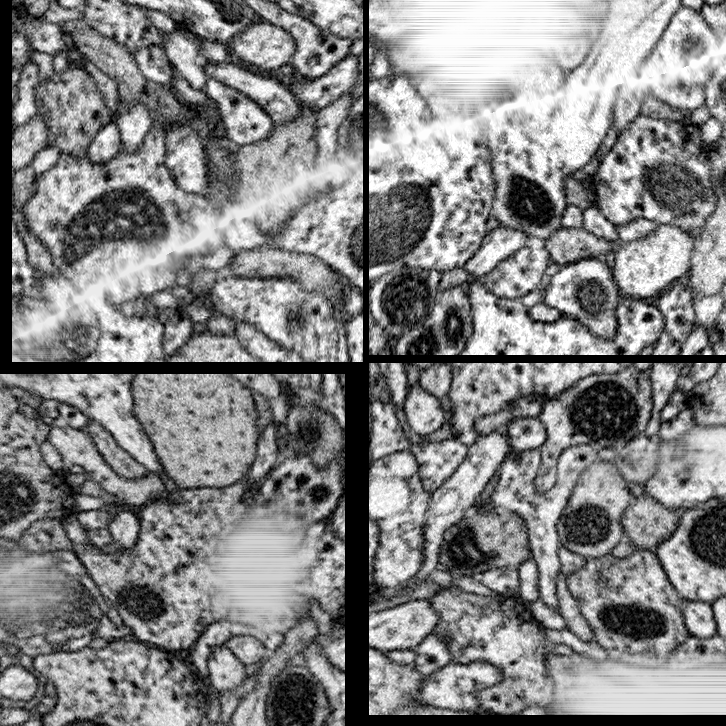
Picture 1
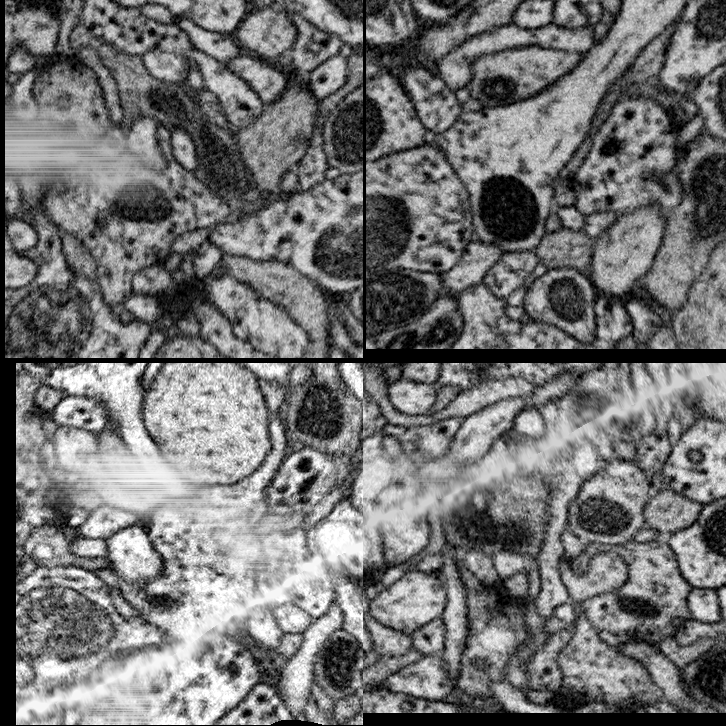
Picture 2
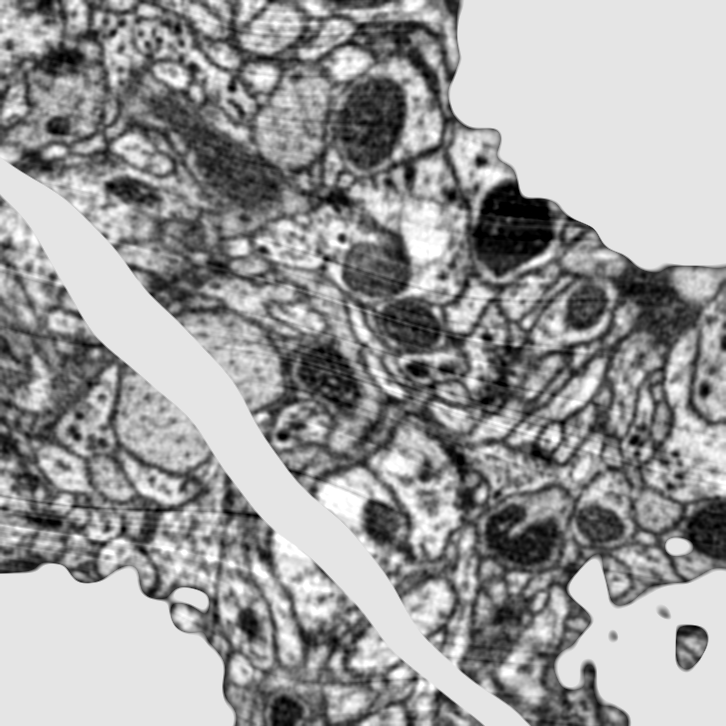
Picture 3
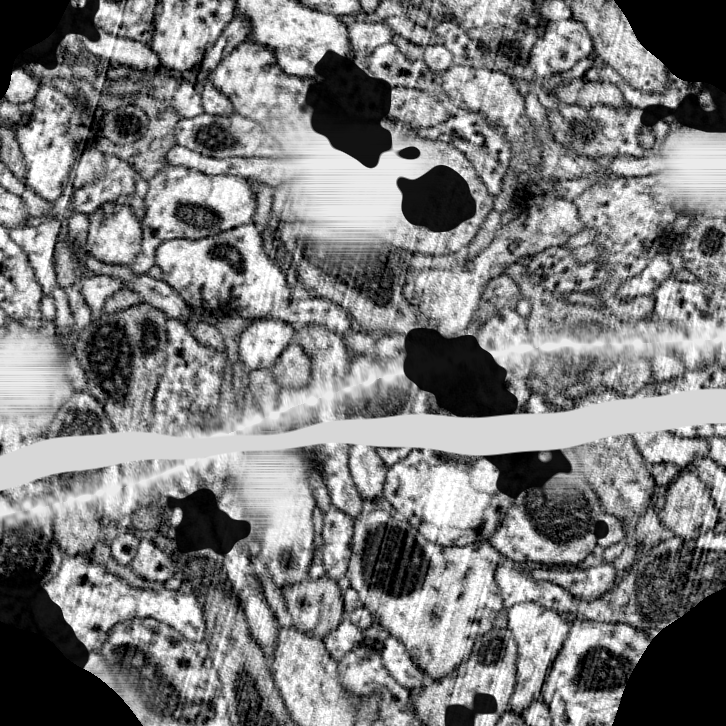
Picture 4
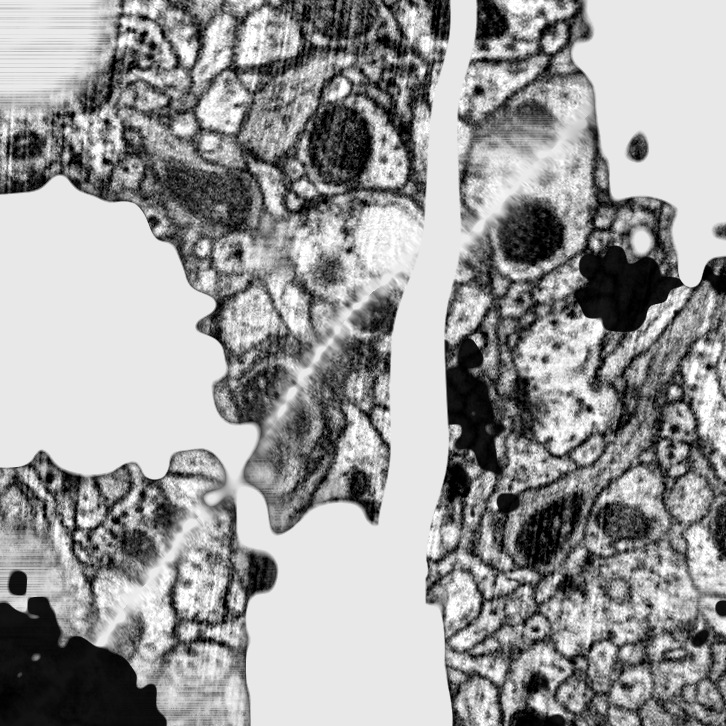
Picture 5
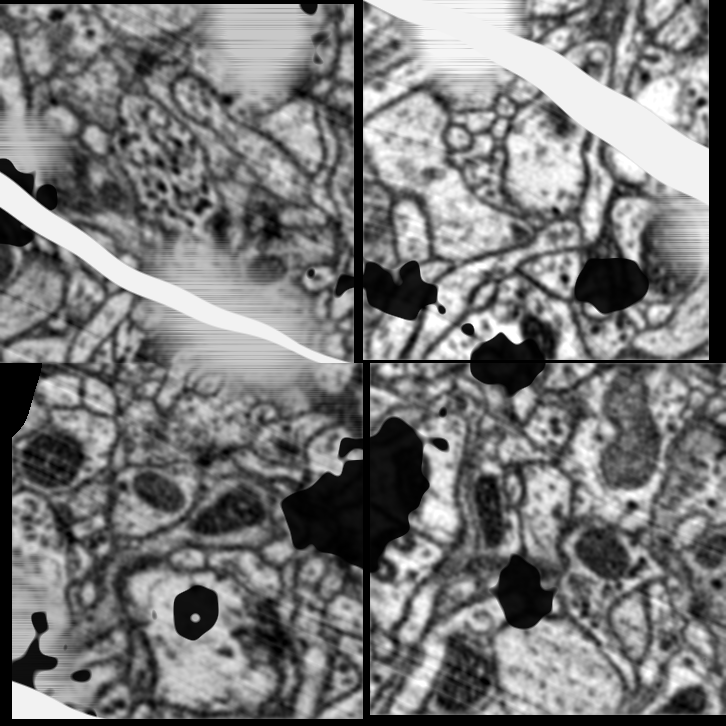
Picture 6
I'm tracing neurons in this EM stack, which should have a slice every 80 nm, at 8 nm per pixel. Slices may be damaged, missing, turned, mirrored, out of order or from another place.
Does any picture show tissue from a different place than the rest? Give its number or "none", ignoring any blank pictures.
none

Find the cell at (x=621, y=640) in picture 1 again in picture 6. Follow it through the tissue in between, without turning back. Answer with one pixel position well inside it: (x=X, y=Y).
(x=197, y=427)

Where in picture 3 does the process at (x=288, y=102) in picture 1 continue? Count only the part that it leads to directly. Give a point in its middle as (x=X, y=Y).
(x=262, y=76)

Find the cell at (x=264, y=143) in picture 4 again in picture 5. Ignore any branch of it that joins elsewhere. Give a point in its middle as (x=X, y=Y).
(x=265, y=578)

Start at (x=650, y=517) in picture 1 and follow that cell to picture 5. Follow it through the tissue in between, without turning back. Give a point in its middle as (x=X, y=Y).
(x=691, y=496)

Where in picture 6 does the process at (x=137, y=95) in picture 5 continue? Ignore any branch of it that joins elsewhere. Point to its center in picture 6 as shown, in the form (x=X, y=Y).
(x=148, y=313)

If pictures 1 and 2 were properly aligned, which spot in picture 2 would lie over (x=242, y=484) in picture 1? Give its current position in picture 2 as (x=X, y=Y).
(x=255, y=477)

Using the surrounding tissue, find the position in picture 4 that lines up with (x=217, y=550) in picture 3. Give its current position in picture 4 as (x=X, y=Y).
(x=274, y=138)

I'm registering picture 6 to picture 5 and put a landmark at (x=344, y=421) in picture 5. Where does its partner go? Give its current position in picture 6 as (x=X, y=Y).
(x=403, y=632)

